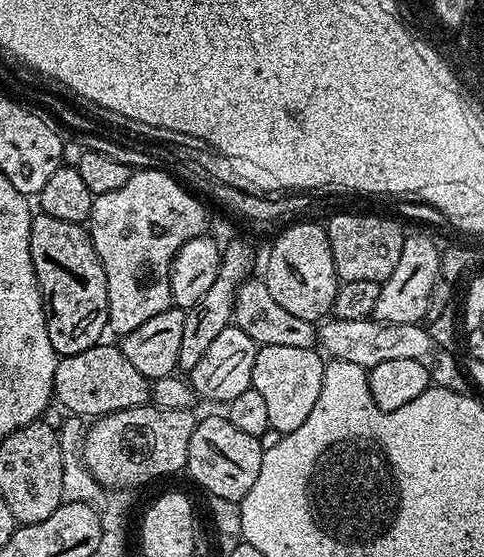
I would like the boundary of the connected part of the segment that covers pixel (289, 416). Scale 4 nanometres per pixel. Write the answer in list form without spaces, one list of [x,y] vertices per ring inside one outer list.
[[[264,345],[257,350],[252,374],[252,387],[258,389],[267,406],[270,428],[289,435],[314,410],[318,393],[322,393],[325,356],[319,350],[293,346]]]

